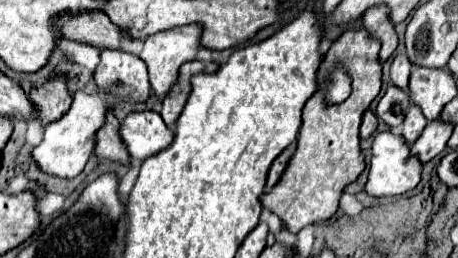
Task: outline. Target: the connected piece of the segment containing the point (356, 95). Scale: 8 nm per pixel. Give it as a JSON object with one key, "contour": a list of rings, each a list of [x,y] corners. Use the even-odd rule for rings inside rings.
{"contour":[[[347,29],[327,51],[321,67],[319,67],[317,79],[319,79],[319,89],[303,107],[303,125],[299,129],[297,151],[289,161],[289,169],[285,169],[285,173],[281,175],[281,181],[269,193],[261,195],[263,207],[269,207],[275,215],[279,215],[279,219],[291,233],[297,233],[305,225],[311,225],[311,223],[317,223],[317,221],[323,221],[323,219],[329,219],[331,215],[335,215],[335,211],[339,207],[339,197],[341,197],[345,185],[355,181],[359,177],[359,173],[365,169],[365,157],[363,157],[363,149],[359,143],[359,125],[361,125],[361,117],[363,117],[365,109],[371,105],[371,101],[381,91],[379,41],[371,39],[365,29]],[[333,65],[341,65],[347,71],[347,75],[351,77],[351,95],[343,103],[335,103],[335,105],[325,101],[325,89],[323,89],[323,85],[329,79],[329,71],[333,71]]]}

